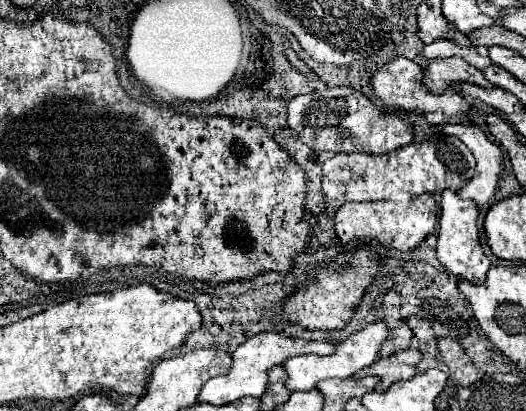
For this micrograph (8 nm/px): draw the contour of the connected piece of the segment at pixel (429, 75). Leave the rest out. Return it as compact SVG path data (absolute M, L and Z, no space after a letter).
M459 57L429 61L429 69L425 71L425 85L433 93L443 93L445 89L461 85L461 83L475 83L487 89L493 87L479 69L475 69L473 65L469 65L467 61Z

